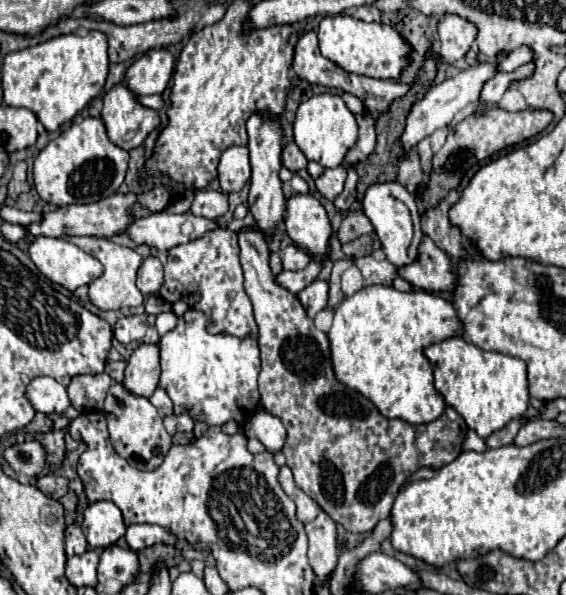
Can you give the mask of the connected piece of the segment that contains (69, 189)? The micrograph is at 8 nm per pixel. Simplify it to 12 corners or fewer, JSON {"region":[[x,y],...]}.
{"region":[[101,118],[63,130],[35,158],[47,204],[117,192],[129,154]]}

